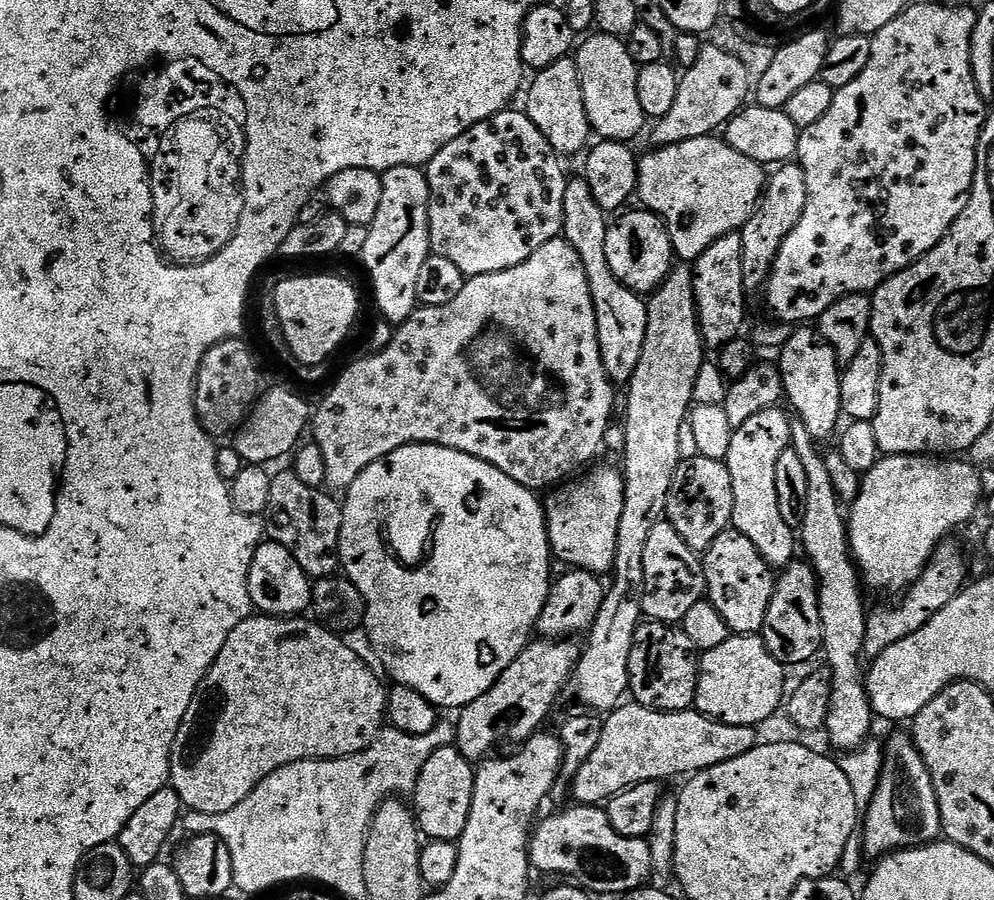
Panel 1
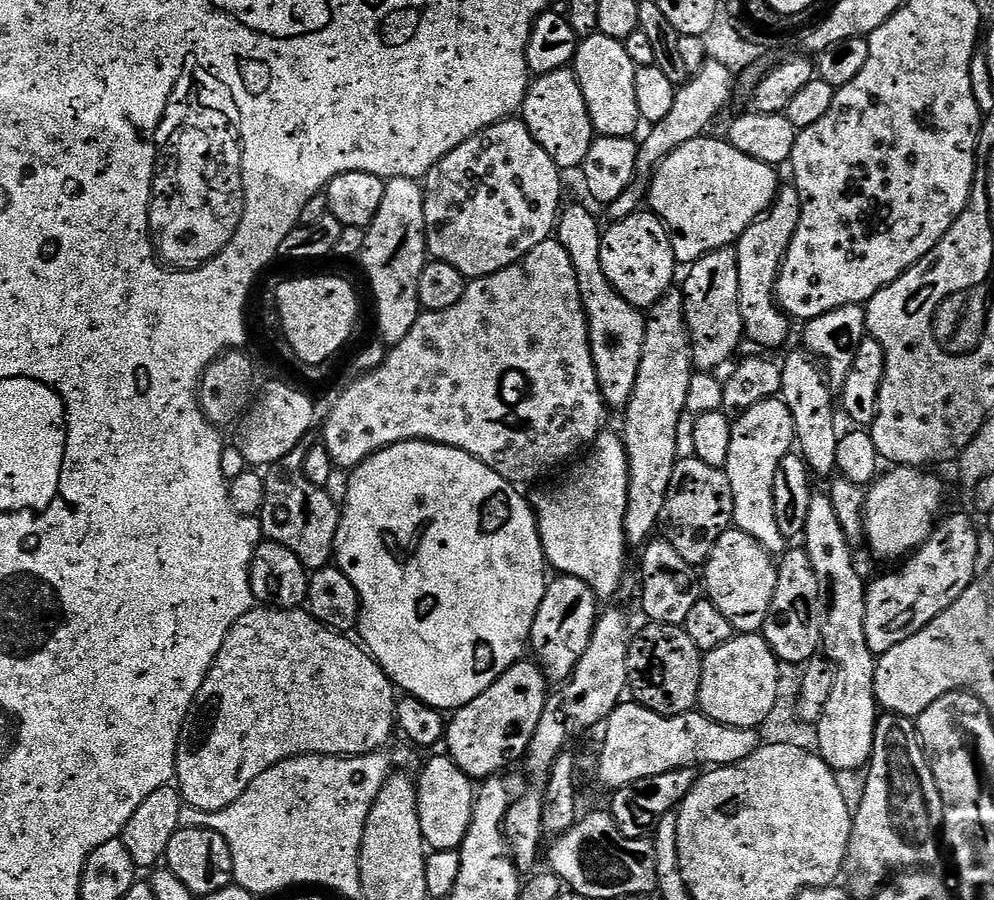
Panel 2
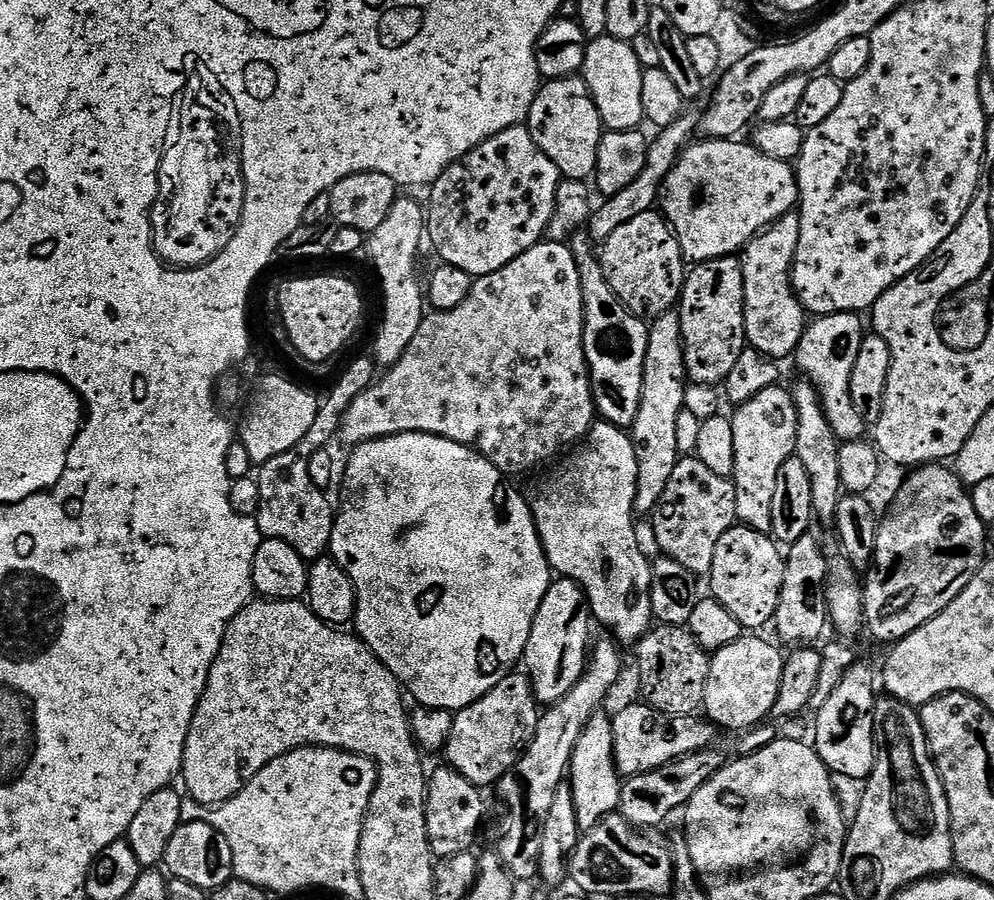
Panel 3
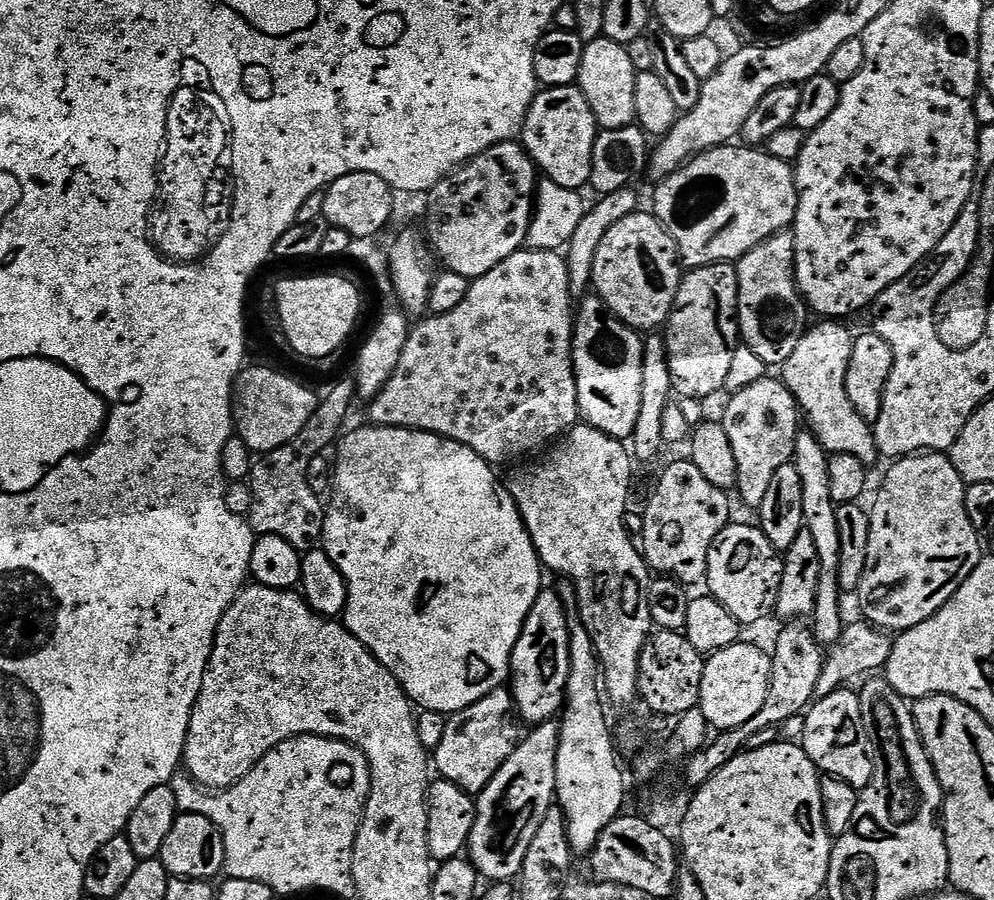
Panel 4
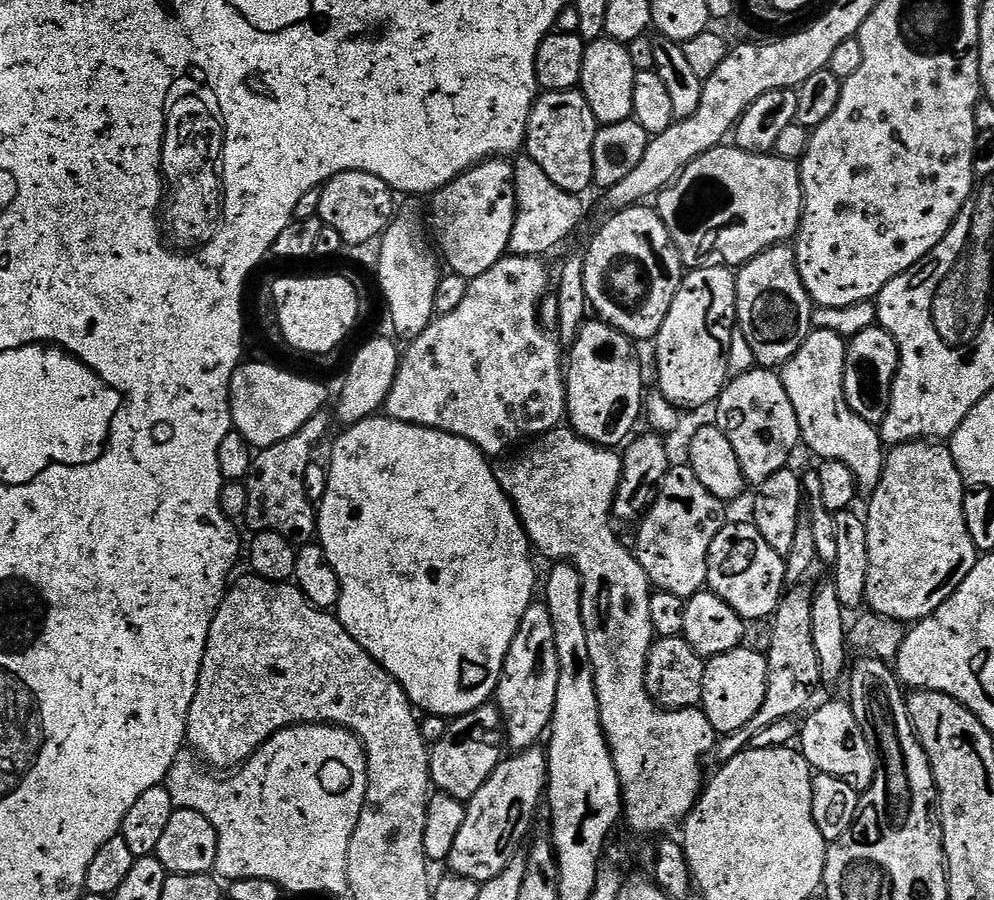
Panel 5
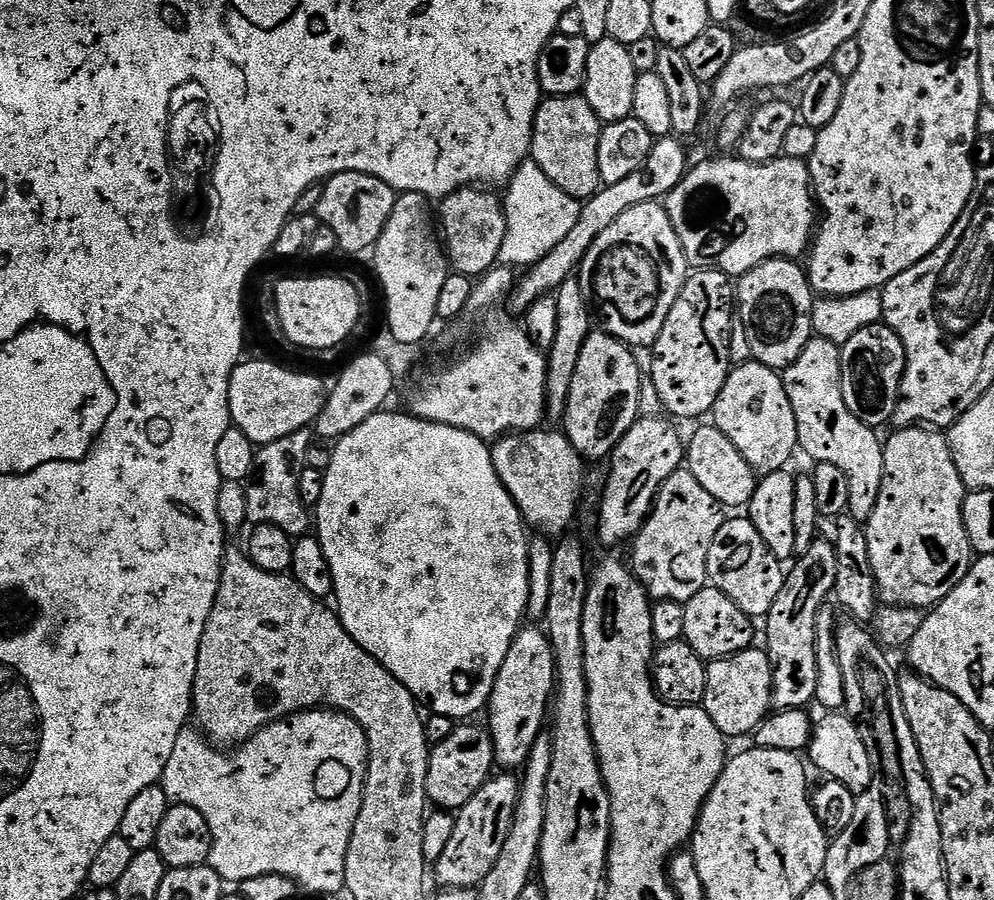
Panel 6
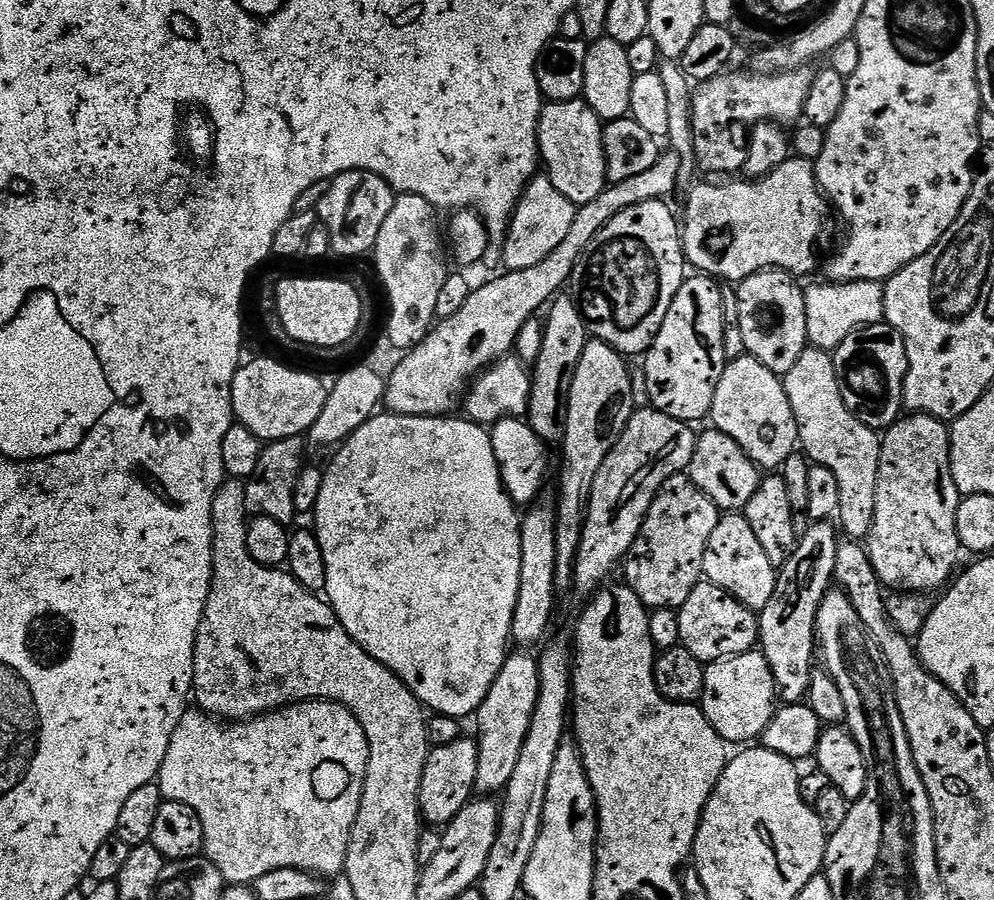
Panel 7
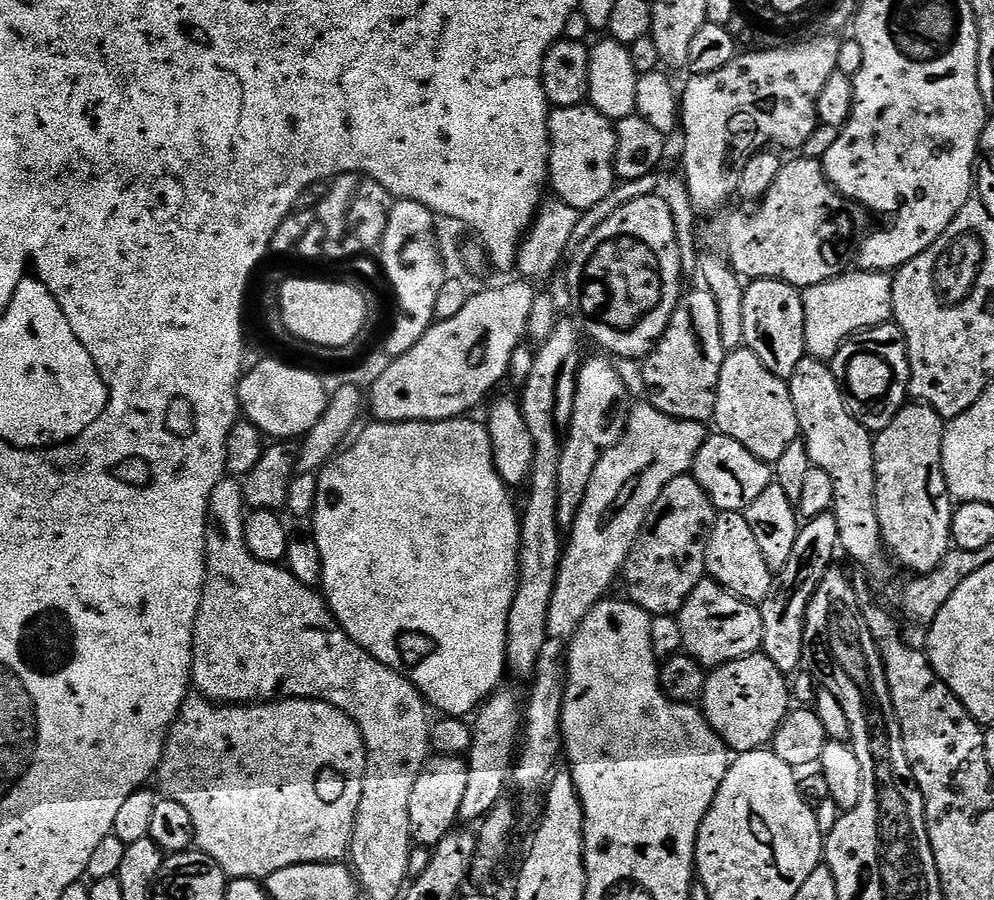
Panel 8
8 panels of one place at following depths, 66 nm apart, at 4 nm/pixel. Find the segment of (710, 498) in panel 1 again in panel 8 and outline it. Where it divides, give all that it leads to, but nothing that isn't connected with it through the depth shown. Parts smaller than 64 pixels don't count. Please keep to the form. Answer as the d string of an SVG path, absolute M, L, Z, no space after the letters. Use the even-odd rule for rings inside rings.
M685 474L667 484L662 494L658 494L658 502L654 502L623 566L622 584L624 580L625 586L628 587L627 599L653 618L676 616L682 610L686 598L690 598L692 591L699 586L701 580L705 579L704 545L708 542L708 534L712 531L712 523L717 515L717 509L712 506L712 499L704 493L695 476Z

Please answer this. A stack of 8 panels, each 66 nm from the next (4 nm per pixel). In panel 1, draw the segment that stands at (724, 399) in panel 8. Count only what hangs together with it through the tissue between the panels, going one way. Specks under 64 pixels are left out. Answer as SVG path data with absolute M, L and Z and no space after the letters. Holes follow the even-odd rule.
M777 406L754 414L754 418L734 429L726 461L734 494L731 527L746 534L746 538L754 542L758 554L762 554L765 562L776 570L787 568L793 563L795 556L792 555L798 552L797 533L784 521L778 506L778 458L789 451L793 426L789 413L782 409Z

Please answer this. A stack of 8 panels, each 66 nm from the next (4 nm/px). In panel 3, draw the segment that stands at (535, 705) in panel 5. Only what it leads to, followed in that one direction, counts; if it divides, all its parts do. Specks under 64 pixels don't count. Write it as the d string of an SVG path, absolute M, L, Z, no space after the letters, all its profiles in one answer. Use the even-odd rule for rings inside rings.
M556 578L538 606L536 622L532 626L532 633L526 642L522 657L522 664L529 668L526 675L532 685L532 694L537 705L557 704L580 681L581 669L572 667L585 663L584 640L580 636L574 637L573 640L563 640L560 632L566 631L568 624L575 622L576 615L579 614L580 608L582 612L584 603L584 594L575 582L567 578Z

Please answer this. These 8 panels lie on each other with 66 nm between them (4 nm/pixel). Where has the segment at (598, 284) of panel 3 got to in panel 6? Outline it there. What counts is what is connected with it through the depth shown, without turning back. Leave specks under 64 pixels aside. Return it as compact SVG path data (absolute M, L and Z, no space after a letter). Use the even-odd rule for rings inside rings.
M594 330L582 346L578 370L570 382L570 398L564 411L562 431L585 461L611 457L616 443L628 433L640 416L639 382L642 377L637 353L605 332Z

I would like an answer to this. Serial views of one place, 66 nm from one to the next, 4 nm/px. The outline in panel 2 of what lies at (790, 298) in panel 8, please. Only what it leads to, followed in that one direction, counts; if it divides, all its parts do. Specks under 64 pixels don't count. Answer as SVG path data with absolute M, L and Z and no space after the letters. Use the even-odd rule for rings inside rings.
M794 186L781 187L772 207L757 218L734 245L738 262L738 310L742 310L744 335L764 348L776 348L788 340L789 317L776 303L776 280L780 265L788 254L788 247L798 230L800 195Z

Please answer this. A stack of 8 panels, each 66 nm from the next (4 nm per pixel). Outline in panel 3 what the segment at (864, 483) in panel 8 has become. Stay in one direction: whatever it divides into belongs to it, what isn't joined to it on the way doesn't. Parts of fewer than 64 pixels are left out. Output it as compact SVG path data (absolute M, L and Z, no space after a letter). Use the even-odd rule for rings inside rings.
M839 312L829 316L817 316L805 327L794 353L794 361L807 383L812 384L820 405L837 441L859 440L865 435L864 419L850 406L850 370L854 370L854 358L858 358L858 346L862 346L866 328L860 325L861 317L855 312Z

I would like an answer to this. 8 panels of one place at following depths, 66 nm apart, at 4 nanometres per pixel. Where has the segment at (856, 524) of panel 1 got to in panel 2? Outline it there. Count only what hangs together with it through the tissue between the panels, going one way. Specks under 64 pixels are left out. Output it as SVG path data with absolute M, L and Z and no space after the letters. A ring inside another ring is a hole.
M896 466L888 471L892 472L877 475L867 489L864 534L867 547L872 547L878 555L902 558L923 544L932 531L944 504L944 484L920 466Z

